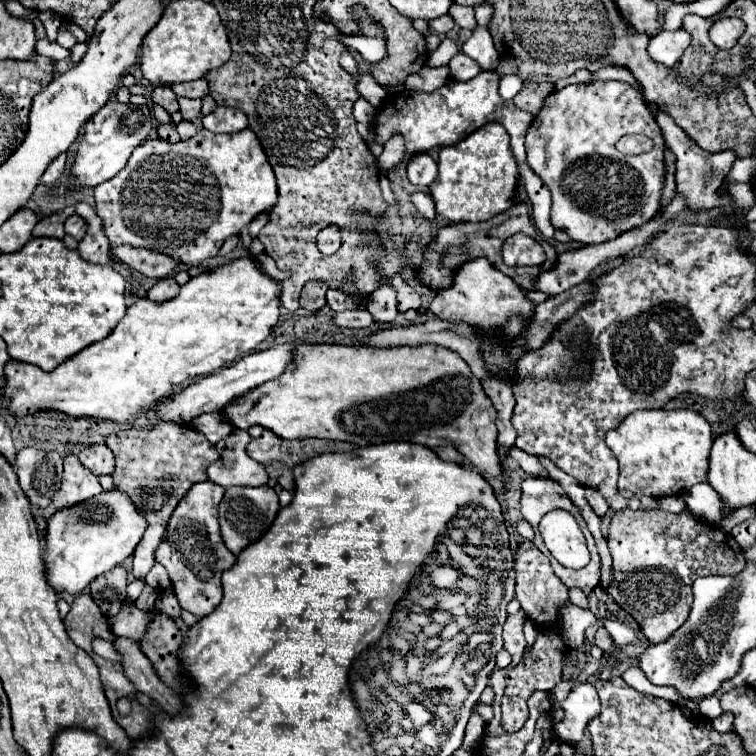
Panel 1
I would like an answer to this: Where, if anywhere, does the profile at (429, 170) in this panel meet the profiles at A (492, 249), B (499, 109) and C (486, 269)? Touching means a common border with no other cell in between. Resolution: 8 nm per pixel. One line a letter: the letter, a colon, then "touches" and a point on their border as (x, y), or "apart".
A: apart
B: touches (419, 152)
C: apart

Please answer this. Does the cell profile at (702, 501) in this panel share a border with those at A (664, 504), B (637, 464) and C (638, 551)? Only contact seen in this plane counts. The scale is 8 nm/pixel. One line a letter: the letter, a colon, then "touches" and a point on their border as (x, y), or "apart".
A: touches (683, 501)
B: touches (693, 485)
C: touches (709, 521)

